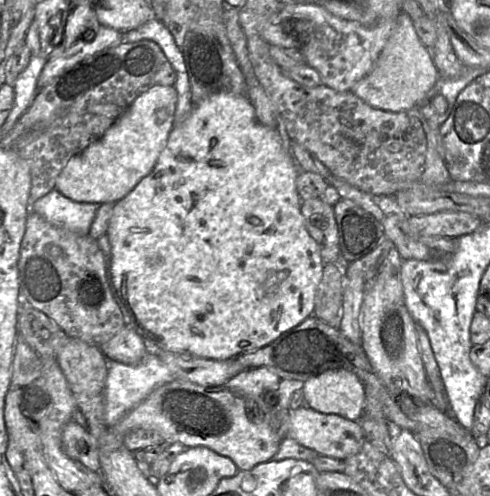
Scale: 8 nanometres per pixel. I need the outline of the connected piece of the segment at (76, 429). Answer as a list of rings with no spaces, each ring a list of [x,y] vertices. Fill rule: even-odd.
[[[74,419],[63,428],[62,447],[71,459],[92,472],[100,473],[98,444],[88,430]]]

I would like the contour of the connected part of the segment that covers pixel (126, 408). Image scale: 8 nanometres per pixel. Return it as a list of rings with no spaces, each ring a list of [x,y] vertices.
[[[146,353],[144,358],[136,364],[125,364],[106,357],[107,374],[104,388],[104,422],[108,426],[118,423],[130,410],[142,402],[155,388],[175,379],[169,367],[156,355]]]

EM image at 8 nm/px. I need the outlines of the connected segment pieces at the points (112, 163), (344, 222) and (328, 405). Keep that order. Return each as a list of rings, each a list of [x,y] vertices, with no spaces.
[[[155,85],[141,93],[99,138],[71,157],[57,178],[56,189],[76,202],[105,204],[122,199],[155,166],[173,127],[176,102],[174,86]]]
[[[340,198],[334,205],[338,229],[339,261],[349,264],[367,255],[384,238],[382,224],[352,200]]]
[[[330,369],[303,382],[305,404],[326,414],[360,421],[365,403],[361,379],[347,369]]]

